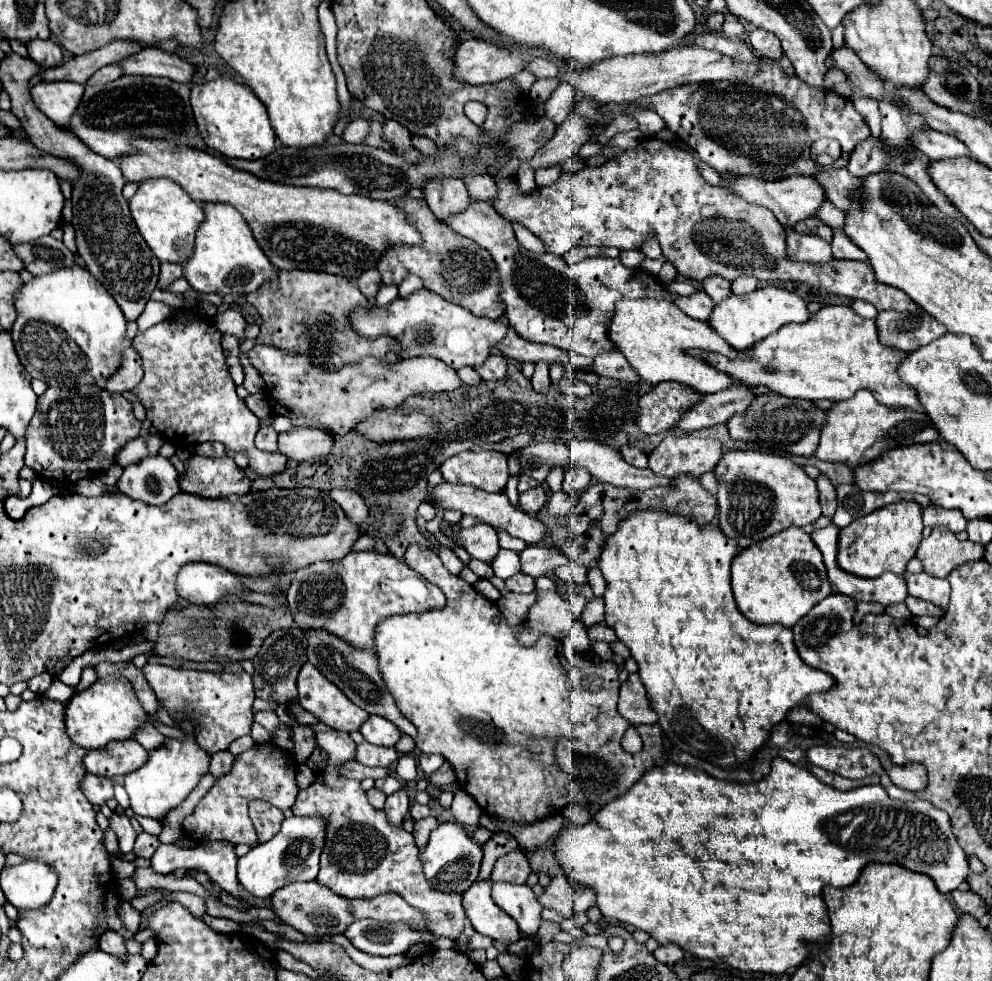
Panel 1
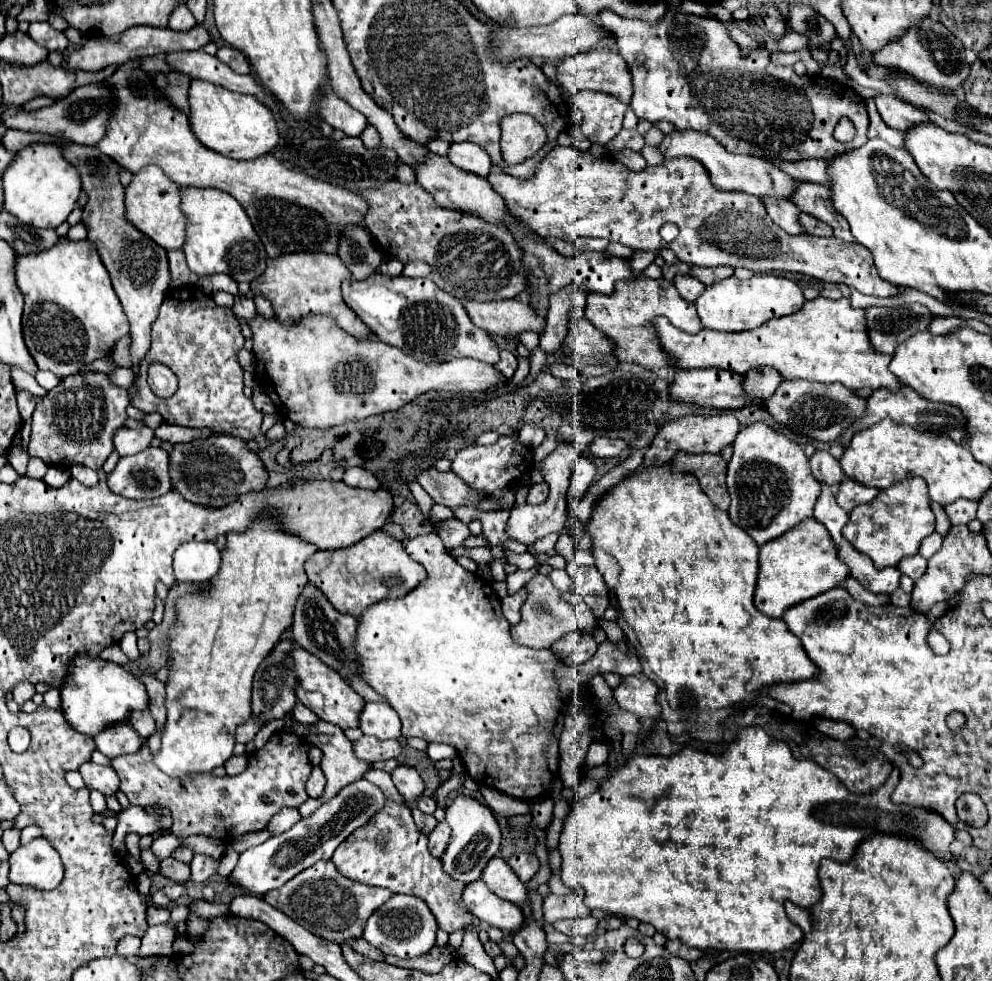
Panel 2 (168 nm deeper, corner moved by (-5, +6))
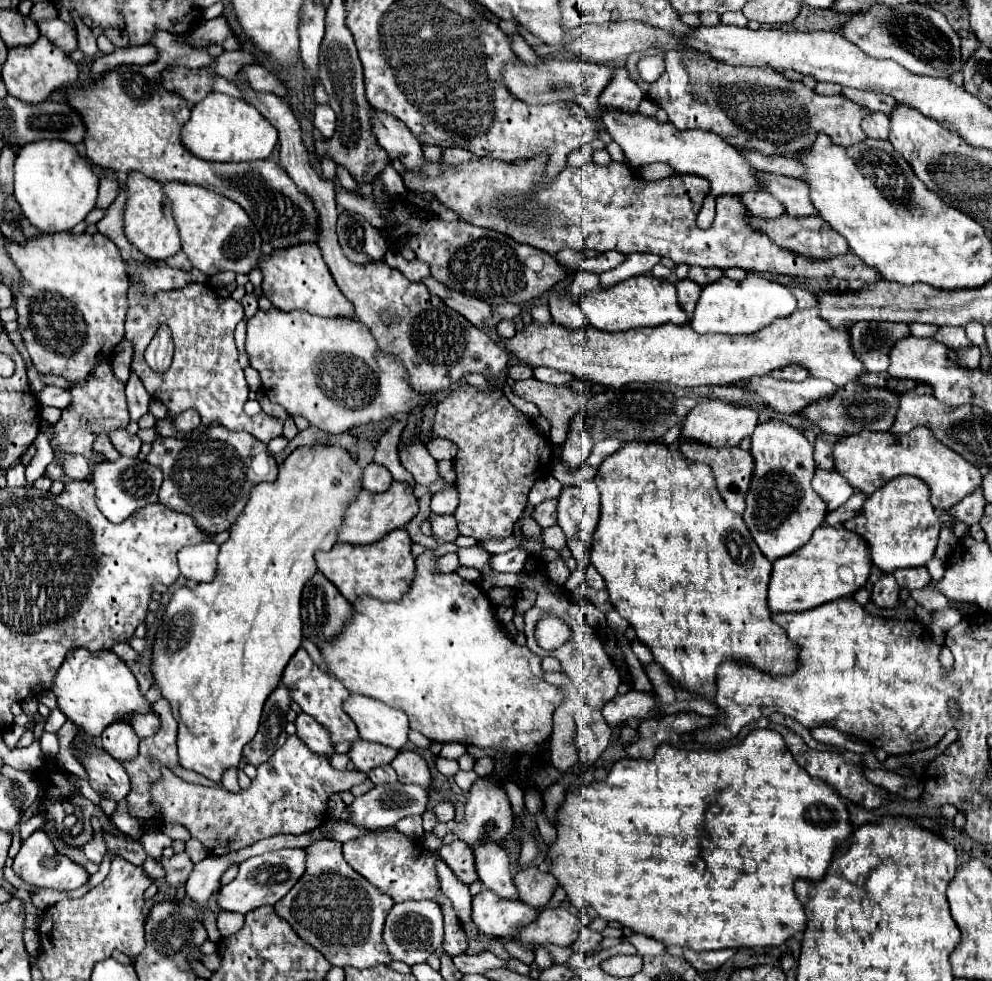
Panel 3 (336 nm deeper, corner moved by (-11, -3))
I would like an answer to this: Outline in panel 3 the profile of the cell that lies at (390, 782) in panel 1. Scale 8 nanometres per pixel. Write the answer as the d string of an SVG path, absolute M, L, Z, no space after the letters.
M381 765L381 767L377 767L377 769L373 769L369 773L369 779L375 785L391 785L391 783L397 781L397 775L395 775L395 771L393 771L391 765Z

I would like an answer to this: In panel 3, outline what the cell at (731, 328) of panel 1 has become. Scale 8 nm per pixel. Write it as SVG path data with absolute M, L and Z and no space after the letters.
M749 273L743 281L733 281L721 277L719 281L703 287L695 313L691 317L691 327L697 333L727 333L727 335L749 335L771 325L775 319L787 317L797 309L793 293L759 273Z

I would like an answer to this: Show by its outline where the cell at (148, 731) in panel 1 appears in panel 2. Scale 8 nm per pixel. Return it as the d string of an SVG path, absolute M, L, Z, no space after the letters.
M133 710L133 714L129 714L129 724L141 738L149 738L155 732L155 720L151 718L149 710Z

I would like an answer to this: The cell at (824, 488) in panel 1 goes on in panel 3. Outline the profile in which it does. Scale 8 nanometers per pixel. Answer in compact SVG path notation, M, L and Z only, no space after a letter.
M823 439L815 441L815 465L817 465L817 469L835 469L835 465L833 465L833 449Z

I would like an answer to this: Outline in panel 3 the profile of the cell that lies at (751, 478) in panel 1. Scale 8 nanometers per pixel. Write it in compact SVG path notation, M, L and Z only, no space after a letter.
M775 419L759 423L751 435L751 455L755 471L745 495L747 507L743 511L743 521L761 553L769 561L775 561L791 555L811 539L813 531L827 515L827 505L811 487L815 475L813 445L801 431Z

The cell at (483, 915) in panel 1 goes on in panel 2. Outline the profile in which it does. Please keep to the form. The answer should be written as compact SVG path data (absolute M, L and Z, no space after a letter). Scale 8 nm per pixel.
M483 880L471 882L463 890L463 904L467 910L481 922L487 922L489 926L495 926L503 932L517 930L525 916L517 904L511 904L507 900L501 900L495 896Z

